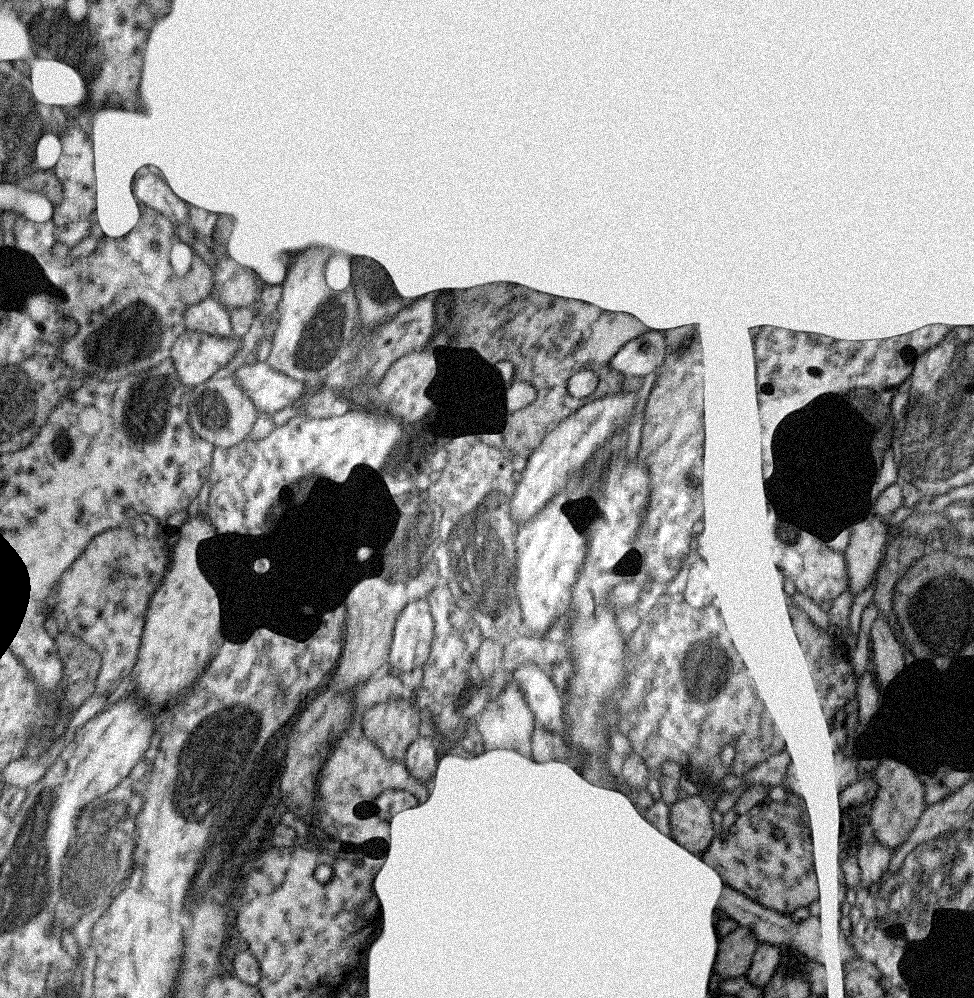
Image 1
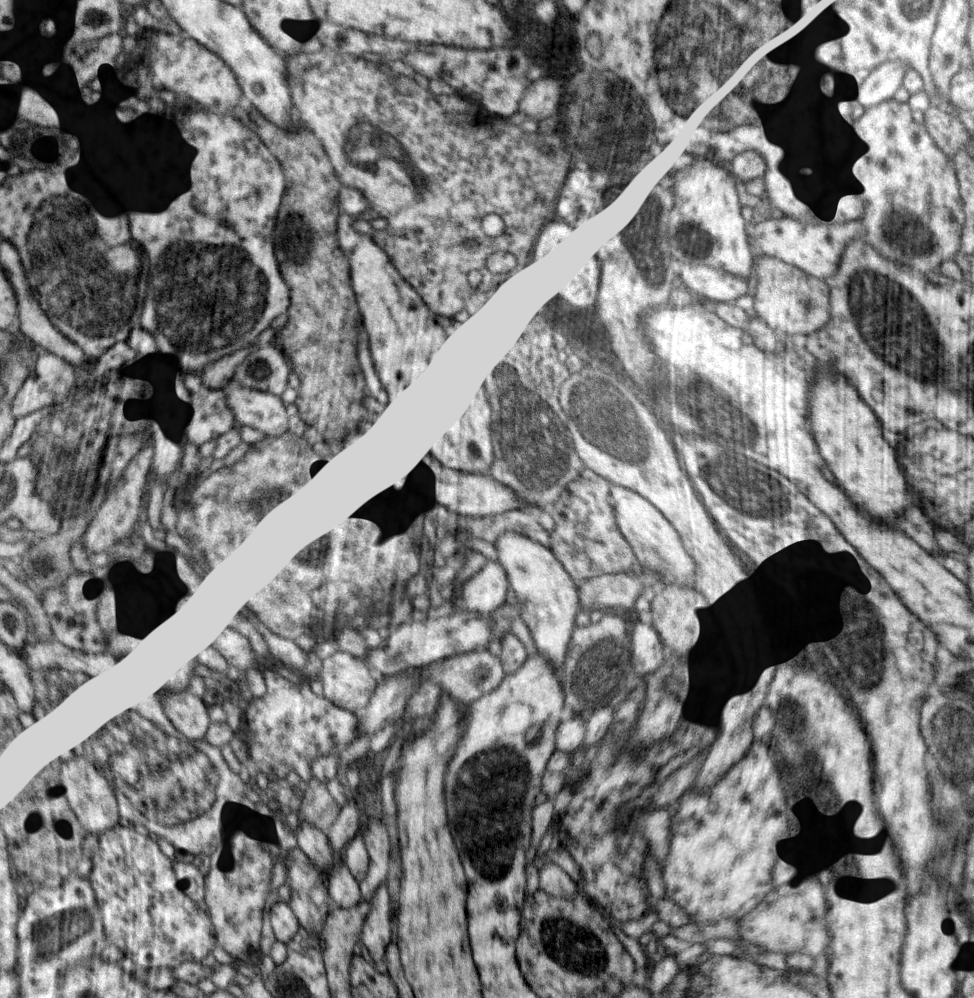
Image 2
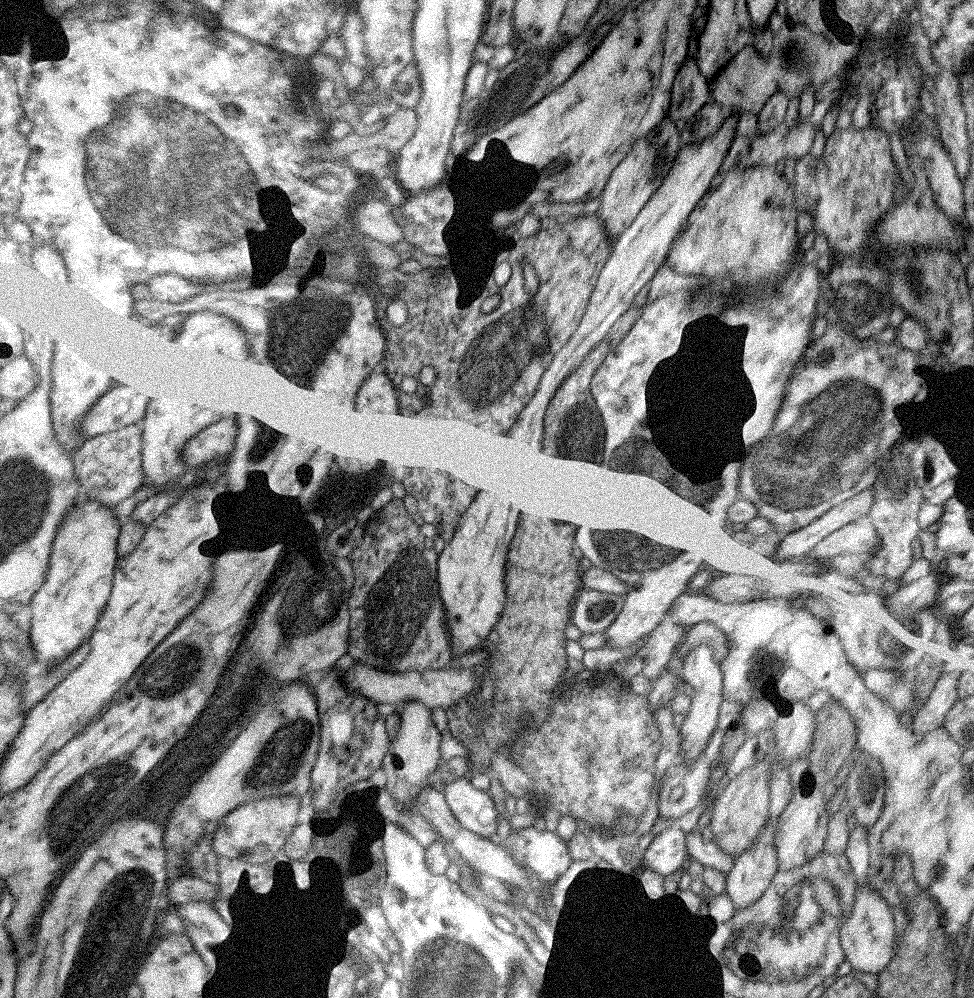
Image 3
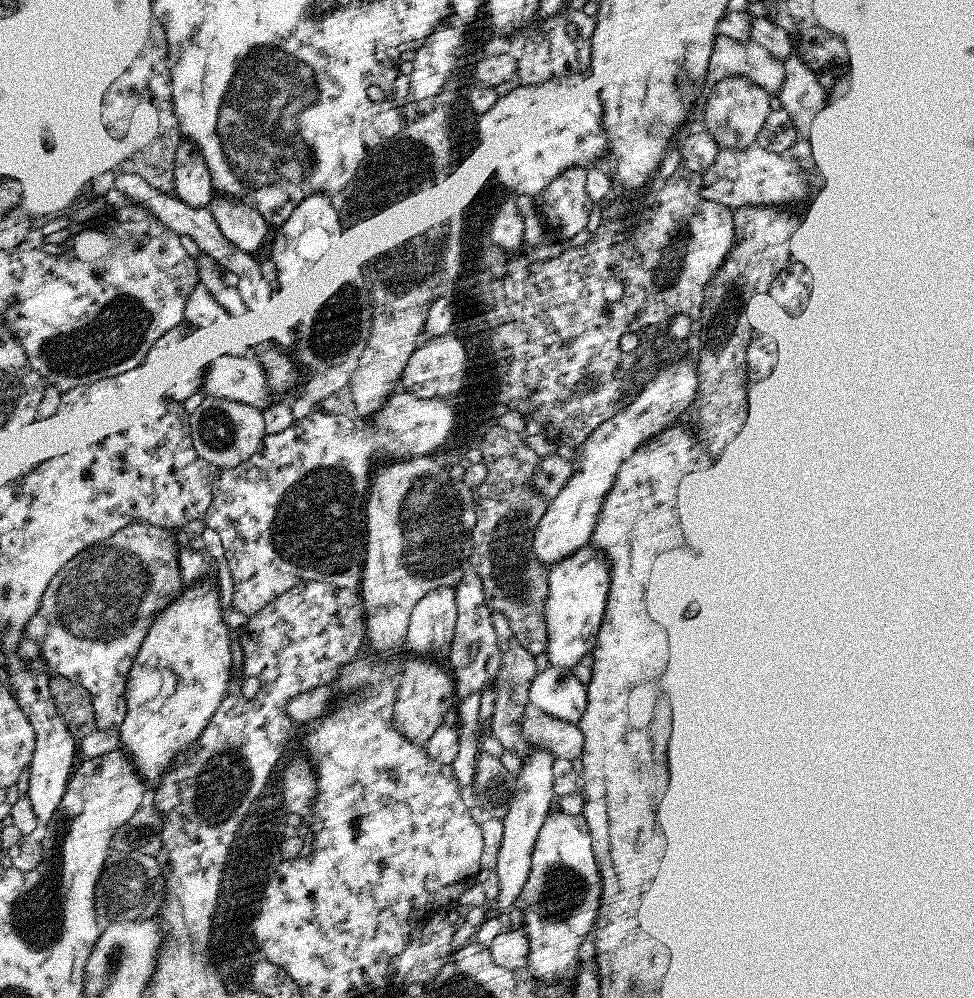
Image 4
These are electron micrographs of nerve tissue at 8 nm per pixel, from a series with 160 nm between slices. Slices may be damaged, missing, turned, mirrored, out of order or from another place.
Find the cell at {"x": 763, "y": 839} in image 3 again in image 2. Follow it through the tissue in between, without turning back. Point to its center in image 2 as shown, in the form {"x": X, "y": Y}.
{"x": 190, "y": 716}

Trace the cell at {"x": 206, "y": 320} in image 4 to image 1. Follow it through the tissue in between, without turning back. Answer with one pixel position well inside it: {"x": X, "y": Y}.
{"x": 210, "y": 317}

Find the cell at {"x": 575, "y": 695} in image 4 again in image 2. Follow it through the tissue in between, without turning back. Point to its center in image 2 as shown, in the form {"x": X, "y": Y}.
{"x": 483, "y": 594}

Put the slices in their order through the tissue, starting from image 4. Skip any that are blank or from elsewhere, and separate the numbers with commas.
4, 1, 2, 3

